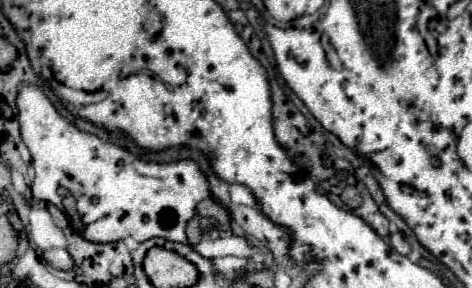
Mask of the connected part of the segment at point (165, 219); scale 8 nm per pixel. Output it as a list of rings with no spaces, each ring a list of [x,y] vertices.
[[[36,85],[22,87],[16,105],[22,141],[34,163],[32,195],[56,207],[62,207],[64,197],[76,197],[84,223],[84,239],[114,243],[126,237],[134,237],[136,241],[164,237],[188,243],[184,225],[198,213],[198,203],[210,197],[208,181],[192,159],[166,165],[146,163],[114,143],[82,133],[54,109]]]

